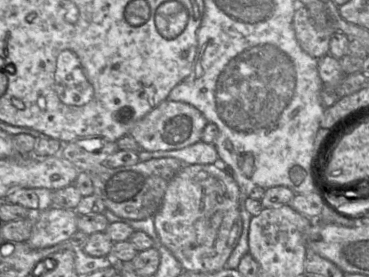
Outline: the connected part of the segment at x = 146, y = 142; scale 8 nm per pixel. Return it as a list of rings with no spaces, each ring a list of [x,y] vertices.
[[[165,100],[141,118],[130,130],[142,150],[182,149],[201,141],[202,132],[208,121],[195,107],[179,101]]]

